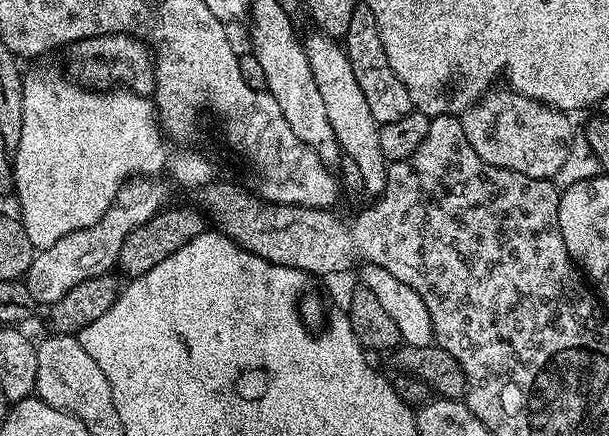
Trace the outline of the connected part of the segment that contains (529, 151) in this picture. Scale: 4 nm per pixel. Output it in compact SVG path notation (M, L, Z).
M490 89L484 98L460 115L463 132L467 132L467 141L470 142L471 148L475 148L475 152L479 152L479 156L483 156L487 164L495 164L511 172L523 172L523 176L532 178L556 179L559 168L563 168L563 160L567 160L567 152L571 148L575 133L573 122L569 119L572 117L564 110L556 110L546 102L537 102L533 98L523 96L515 89L497 89Z

